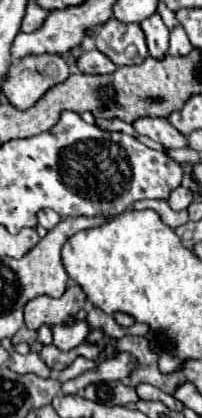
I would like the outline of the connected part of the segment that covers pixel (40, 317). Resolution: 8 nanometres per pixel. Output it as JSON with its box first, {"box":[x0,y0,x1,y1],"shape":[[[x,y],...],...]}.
{"box":[24,286,86,330],"shape":[[[70,286],[62,298],[38,296],[24,308],[24,322],[28,330],[38,330],[42,324],[66,324],[86,302],[80,286]]]}

